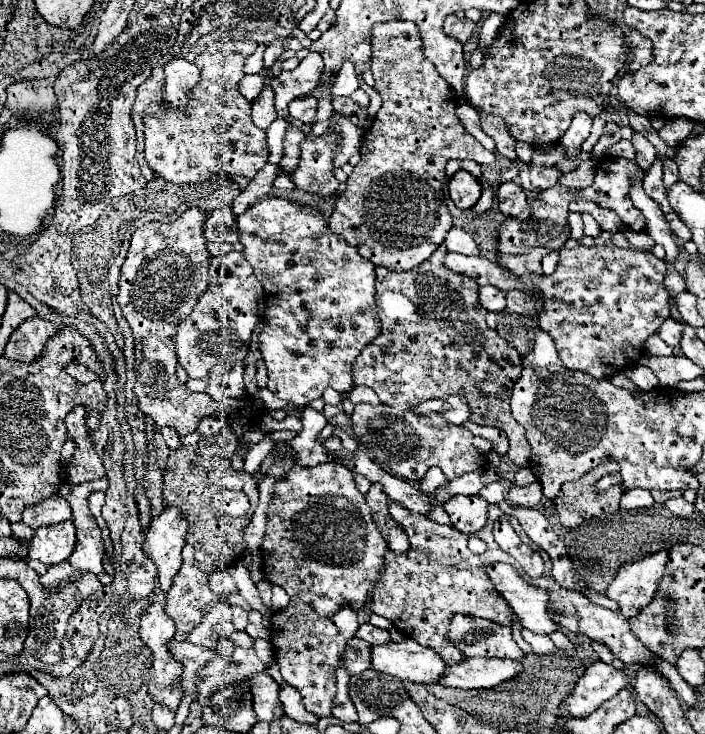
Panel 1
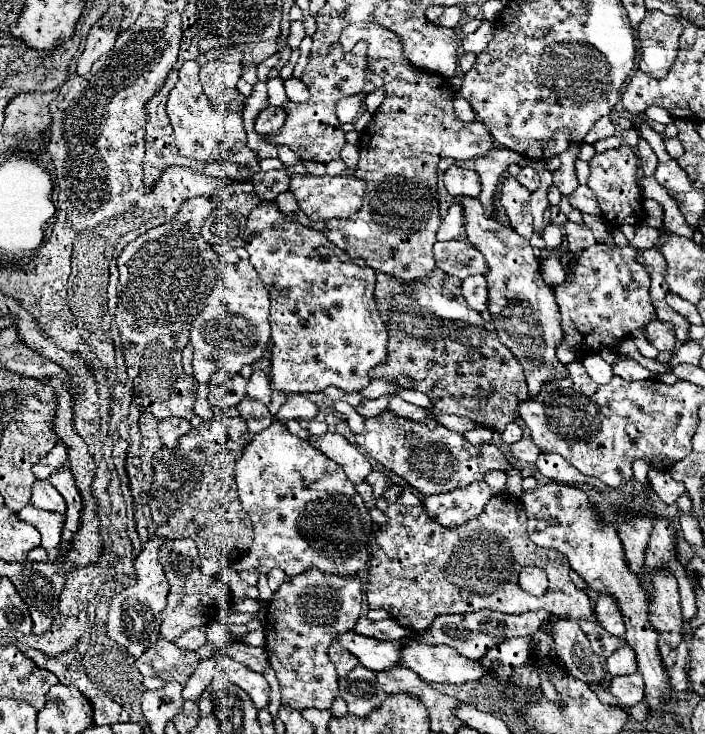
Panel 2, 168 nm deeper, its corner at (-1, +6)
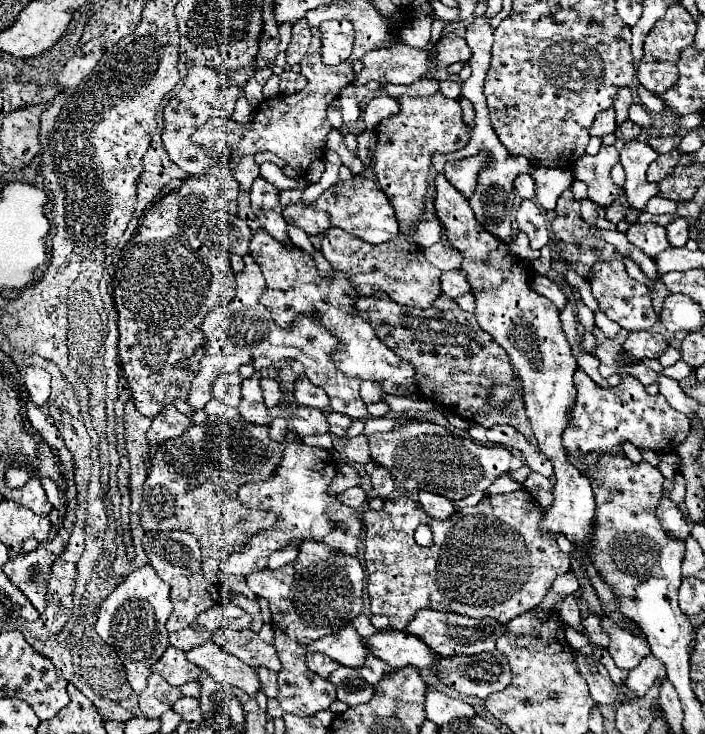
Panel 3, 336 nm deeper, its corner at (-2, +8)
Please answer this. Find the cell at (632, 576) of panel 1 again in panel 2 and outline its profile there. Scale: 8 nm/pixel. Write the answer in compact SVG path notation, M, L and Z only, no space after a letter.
M599 594L597 602L595 602L595 612L597 612L599 624L611 636L623 638L623 634L625 634L625 620L623 620L623 614L621 614L621 608L619 608L615 596L611 596L611 594Z

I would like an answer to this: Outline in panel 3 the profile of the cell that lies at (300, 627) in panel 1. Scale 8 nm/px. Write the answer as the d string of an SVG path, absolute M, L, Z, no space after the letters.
M304 538L298 546L296 560L276 570L264 568L258 574L250 574L246 580L252 592L266 598L270 604L276 652L282 662L282 670L278 672L280 706L284 712L296 716L314 716L320 710L328 710L328 706L336 700L336 688L332 688L328 680L308 672L304 664L304 644L348 626L352 618L360 614L364 570L358 558L342 554L322 542Z

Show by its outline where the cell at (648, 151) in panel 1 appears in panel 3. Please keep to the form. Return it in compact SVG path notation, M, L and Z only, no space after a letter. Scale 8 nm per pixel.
M672 150L672 152L660 154L660 156L658 156L650 166L648 166L646 172L648 182L660 182L660 180L668 178L668 176L674 172L678 160L680 160L678 150Z

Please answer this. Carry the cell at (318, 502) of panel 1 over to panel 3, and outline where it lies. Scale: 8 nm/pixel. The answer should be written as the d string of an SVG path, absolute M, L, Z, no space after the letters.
M284 418L272 420L270 436L284 444L284 456L282 456L280 466L276 468L274 476L268 482L244 484L238 490L242 504L246 504L250 508L270 510L276 514L278 522L274 528L252 536L248 540L248 546L242 552L232 554L226 560L226 566L222 570L224 574L248 576L248 574L260 572L264 566L268 566L268 556L272 552L280 550L288 542L298 544L304 538L324 542L344 554L352 554L352 556L358 554L358 550L362 546L362 538L360 538L362 536L362 520L360 520L358 510L340 504L340 500L336 496L328 496L328 492L326 492L330 480L336 474L336 464L324 462L324 454L330 454L330 452L326 452L322 448L306 446L306 444L288 444L284 440L286 432L288 432L288 422Z

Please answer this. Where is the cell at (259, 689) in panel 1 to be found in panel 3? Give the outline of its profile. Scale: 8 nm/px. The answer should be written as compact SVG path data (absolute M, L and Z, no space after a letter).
M206 642L198 648L188 650L186 658L194 666L202 668L216 682L236 686L244 690L248 696L254 696L260 690L260 680L256 670L248 668L246 664L240 664L240 660L236 660L234 656L228 656L228 652L220 650L214 642Z

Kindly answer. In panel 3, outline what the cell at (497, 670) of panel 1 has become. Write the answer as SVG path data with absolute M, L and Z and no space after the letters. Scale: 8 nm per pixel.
M380 632L366 638L364 644L372 656L380 658L392 668L402 668L408 664L416 668L432 668L436 660L436 652L432 652L428 646L424 646L424 642L420 642L420 638L408 632Z

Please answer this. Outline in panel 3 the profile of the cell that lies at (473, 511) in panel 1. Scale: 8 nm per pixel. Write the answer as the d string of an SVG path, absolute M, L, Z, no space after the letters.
M422 490L418 494L418 500L420 500L424 512L428 516L432 516L432 518L444 518L444 516L450 516L454 512L452 502L448 498L444 498L444 496L436 496L432 492L424 492Z

